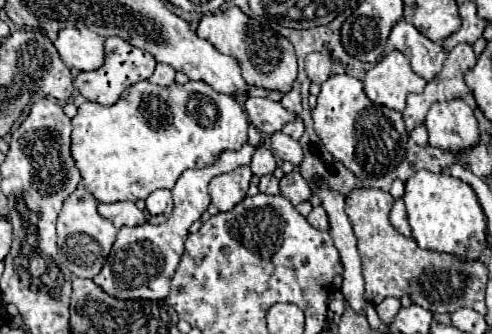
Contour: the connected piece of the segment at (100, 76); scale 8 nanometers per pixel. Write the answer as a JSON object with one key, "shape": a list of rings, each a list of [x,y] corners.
{"shape":[[[107,38],[105,40],[105,64],[93,72],[79,72],[79,76],[75,78],[75,86],[87,100],[111,106],[119,100],[119,96],[129,86],[133,86],[135,82],[147,80],[153,74],[155,64],[157,64],[155,58],[147,50],[139,50],[125,40],[109,40]]]}

